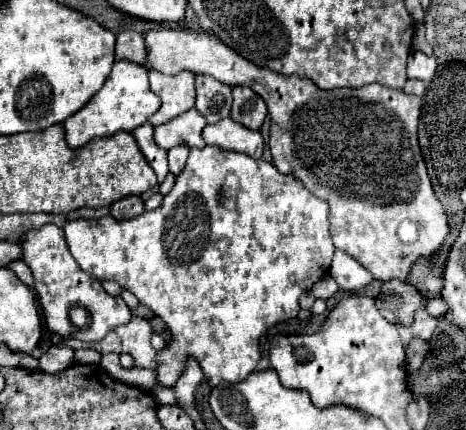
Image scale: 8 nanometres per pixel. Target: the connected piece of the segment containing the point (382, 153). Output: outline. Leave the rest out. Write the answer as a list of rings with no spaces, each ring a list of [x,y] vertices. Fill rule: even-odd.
[[[149,30],[145,34],[145,50],[149,50],[149,62],[145,62],[147,70],[159,70],[163,74],[179,74],[181,70],[189,70],[193,74],[207,74],[229,86],[253,88],[265,100],[271,116],[269,148],[273,164],[279,172],[299,178],[317,198],[329,202],[335,248],[347,252],[359,264],[365,264],[375,280],[405,280],[411,264],[419,256],[431,256],[441,248],[449,226],[447,216],[431,188],[425,160],[417,144],[417,124],[423,104],[419,96],[405,94],[403,90],[393,90],[381,84],[325,92],[309,78],[285,78],[267,68],[257,68],[253,62],[225,46],[219,38],[203,30]],[[405,224],[409,224],[409,230],[405,230],[403,236],[401,228]]]

